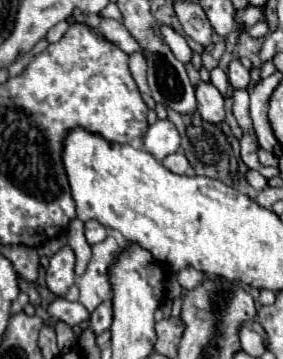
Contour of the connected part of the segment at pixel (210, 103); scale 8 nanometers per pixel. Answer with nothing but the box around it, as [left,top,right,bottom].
[195,82,225,124]

